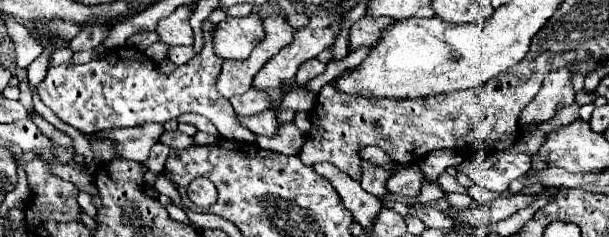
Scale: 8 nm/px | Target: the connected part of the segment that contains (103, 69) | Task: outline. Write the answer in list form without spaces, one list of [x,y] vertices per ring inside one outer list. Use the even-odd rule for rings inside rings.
[[[206,18],[202,22],[202,50],[188,64],[178,66],[170,76],[160,74],[144,52],[138,54],[138,50],[134,48],[116,48],[110,50],[108,56],[92,60],[88,64],[62,64],[56,68],[50,66],[46,78],[38,86],[38,96],[48,108],[54,110],[54,114],[62,122],[74,126],[84,134],[102,132],[106,128],[142,126],[150,122],[164,124],[186,112],[194,112],[206,116],[216,126],[220,136],[252,144],[256,140],[256,134],[252,134],[240,122],[230,100],[216,92],[214,82],[220,74],[222,58],[214,52],[214,32],[216,24]]]

